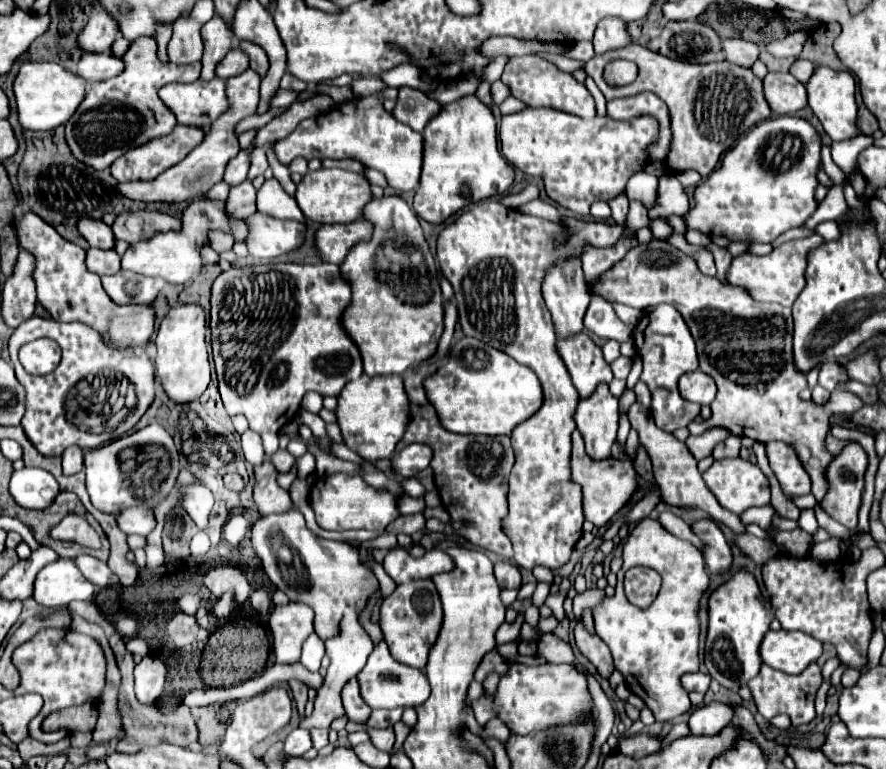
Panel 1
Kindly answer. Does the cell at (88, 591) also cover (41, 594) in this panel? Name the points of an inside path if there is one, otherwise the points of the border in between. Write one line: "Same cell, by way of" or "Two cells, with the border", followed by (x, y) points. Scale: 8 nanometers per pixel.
Same cell, by way of (65, 594)

